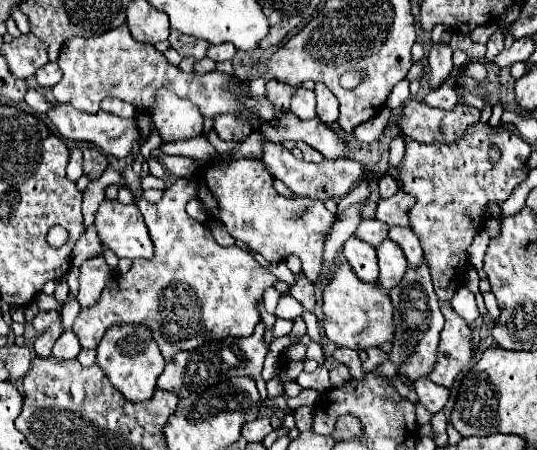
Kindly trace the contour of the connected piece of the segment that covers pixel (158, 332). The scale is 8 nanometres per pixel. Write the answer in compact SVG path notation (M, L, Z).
M178 178L164 192L158 204L148 204L144 198L136 198L136 206L140 208L150 238L154 242L154 256L150 260L134 260L132 268L126 274L110 278L96 306L78 314L72 330L76 332L82 348L96 348L110 326L144 324L152 332L152 338L158 344L164 360L170 362L170 358L174 358L174 354L182 350L196 350L206 342L220 340L220 328L232 328L232 338L250 336L254 332L256 322L260 322L258 304L264 290L274 284L276 276L260 266L250 252L238 246L220 246L204 224L190 218L186 212L186 204L194 198L198 198L198 182L192 178Z

